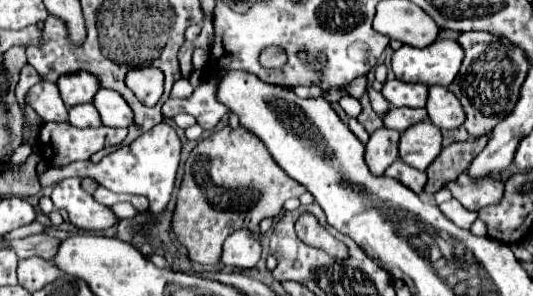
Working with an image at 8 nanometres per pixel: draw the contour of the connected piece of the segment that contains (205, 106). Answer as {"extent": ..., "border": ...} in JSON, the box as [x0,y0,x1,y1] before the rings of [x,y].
{"extent":[162,78,228,130],"border":[[[206,78],[206,82],[200,84],[190,98],[186,98],[186,100],[178,100],[178,98],[168,100],[162,106],[162,114],[166,118],[174,118],[180,112],[192,114],[204,130],[212,130],[220,122],[220,118],[224,114],[228,114],[226,106],[222,106],[214,98],[214,78],[212,80]]]}

